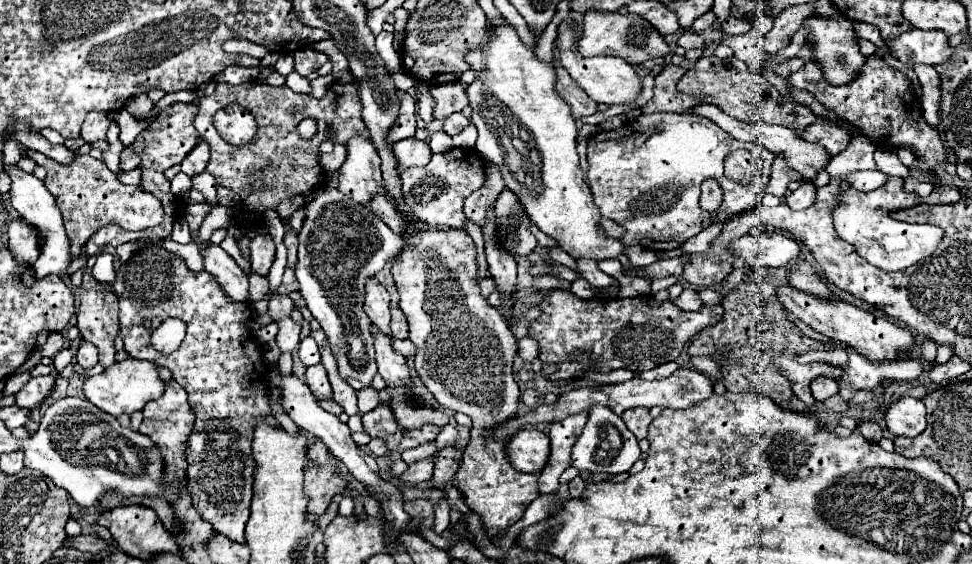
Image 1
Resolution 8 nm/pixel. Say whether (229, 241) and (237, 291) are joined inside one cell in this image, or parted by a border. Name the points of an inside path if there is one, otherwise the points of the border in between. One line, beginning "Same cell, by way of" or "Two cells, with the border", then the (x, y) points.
Two cells, with the border (220, 245), (222, 249), (224, 249), (236, 261), (237, 265), (239, 265), (239, 267), (243, 269), (243, 271), (247, 275)

